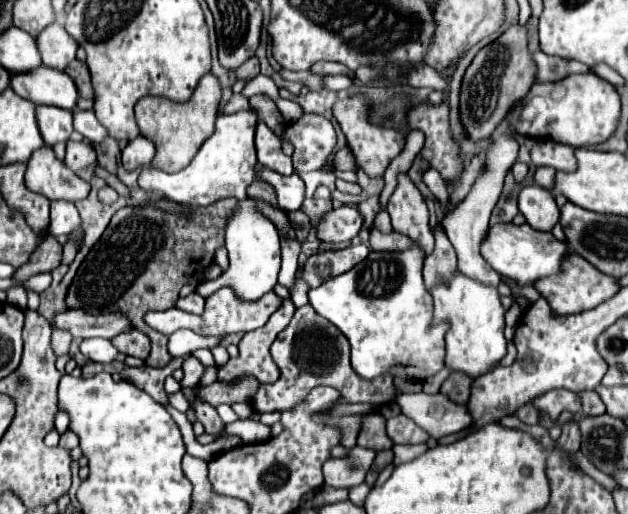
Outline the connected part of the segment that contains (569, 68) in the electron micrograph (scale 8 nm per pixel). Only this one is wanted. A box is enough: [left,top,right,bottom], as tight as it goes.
[533,51,589,83]

